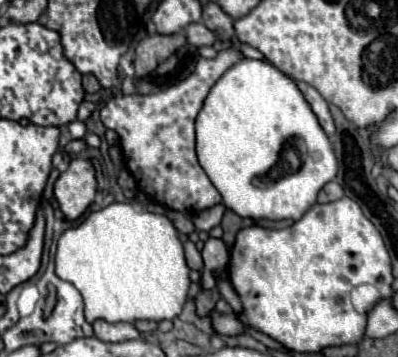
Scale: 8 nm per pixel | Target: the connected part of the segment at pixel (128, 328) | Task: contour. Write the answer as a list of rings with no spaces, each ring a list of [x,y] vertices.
[[[95,321],[93,329],[95,329],[95,337],[101,341],[127,341],[127,339],[137,339],[141,335],[133,323]]]

